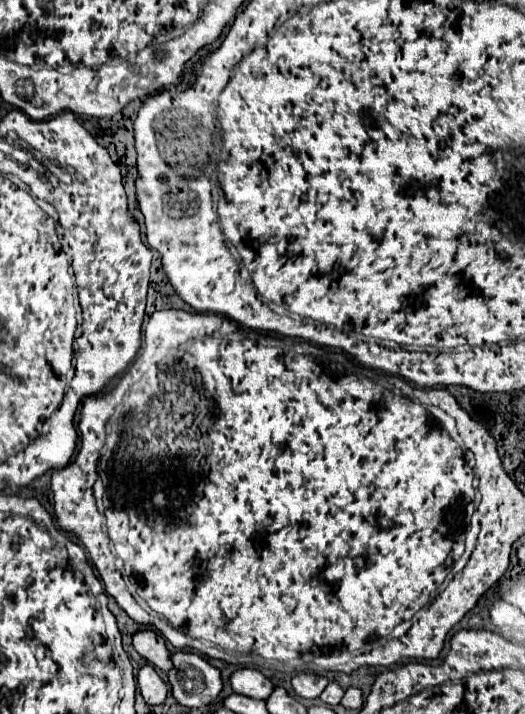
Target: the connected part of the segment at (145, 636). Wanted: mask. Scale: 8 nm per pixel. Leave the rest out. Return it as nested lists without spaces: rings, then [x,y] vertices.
[[[137,630],[133,634],[133,648],[163,672],[173,666],[169,660],[169,650],[165,648],[165,640],[155,630]]]

